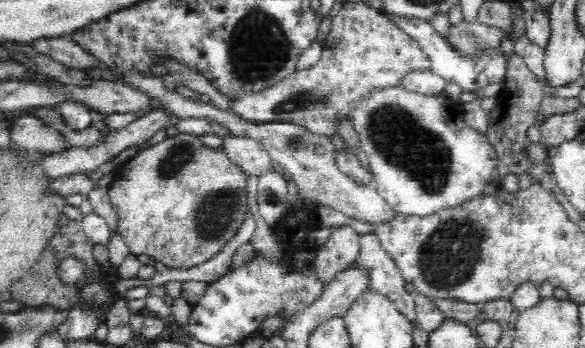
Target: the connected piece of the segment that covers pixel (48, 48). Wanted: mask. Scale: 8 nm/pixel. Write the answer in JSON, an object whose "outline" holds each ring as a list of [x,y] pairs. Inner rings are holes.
{"outline":[[[69,37],[37,39],[31,46],[38,53],[47,55],[70,68],[86,72],[97,68],[97,60]]]}

